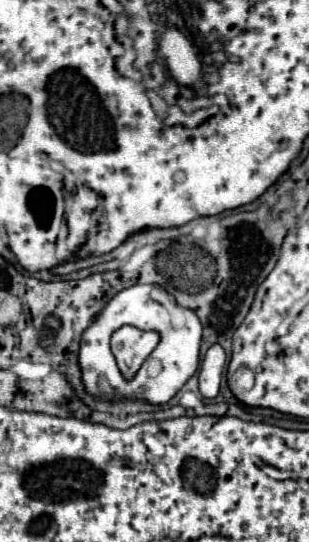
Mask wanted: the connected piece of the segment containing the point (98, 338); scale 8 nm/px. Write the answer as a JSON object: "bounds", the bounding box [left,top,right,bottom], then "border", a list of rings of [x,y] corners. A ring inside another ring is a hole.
{"bounds":[79,285,195,405],"border":[[[133,285],[117,293],[105,309],[95,317],[91,327],[81,337],[79,365],[83,373],[83,385],[87,393],[97,399],[141,399],[153,405],[163,405],[175,397],[175,393],[189,379],[189,329],[195,329],[195,313],[187,307],[181,307],[173,295],[169,295],[159,285]],[[123,325],[133,325],[143,331],[157,331],[161,335],[159,345],[141,365],[135,379],[127,381],[113,353],[109,351],[109,337]]]}

